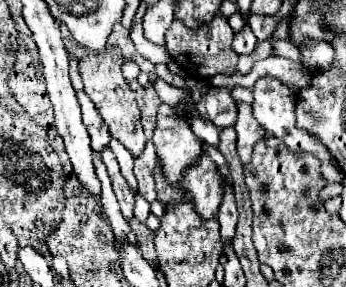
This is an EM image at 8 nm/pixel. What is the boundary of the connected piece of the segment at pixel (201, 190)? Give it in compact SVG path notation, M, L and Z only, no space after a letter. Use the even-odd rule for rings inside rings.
M202 149L202 153L200 153L198 161L184 169L182 179L178 181L178 185L172 185L172 183L168 183L168 181L164 179L164 171L162 171L162 165L160 165L160 163L156 163L154 179L156 179L156 193L158 193L156 199L158 199L164 207L178 205L178 203L192 203L192 205L194 205L194 211L196 211L198 217L202 217L202 219L212 219L212 217L218 215L218 207L220 207L220 201L222 201L222 197L224 197L224 189L222 189L222 181L220 181L216 163L206 155L204 149Z

